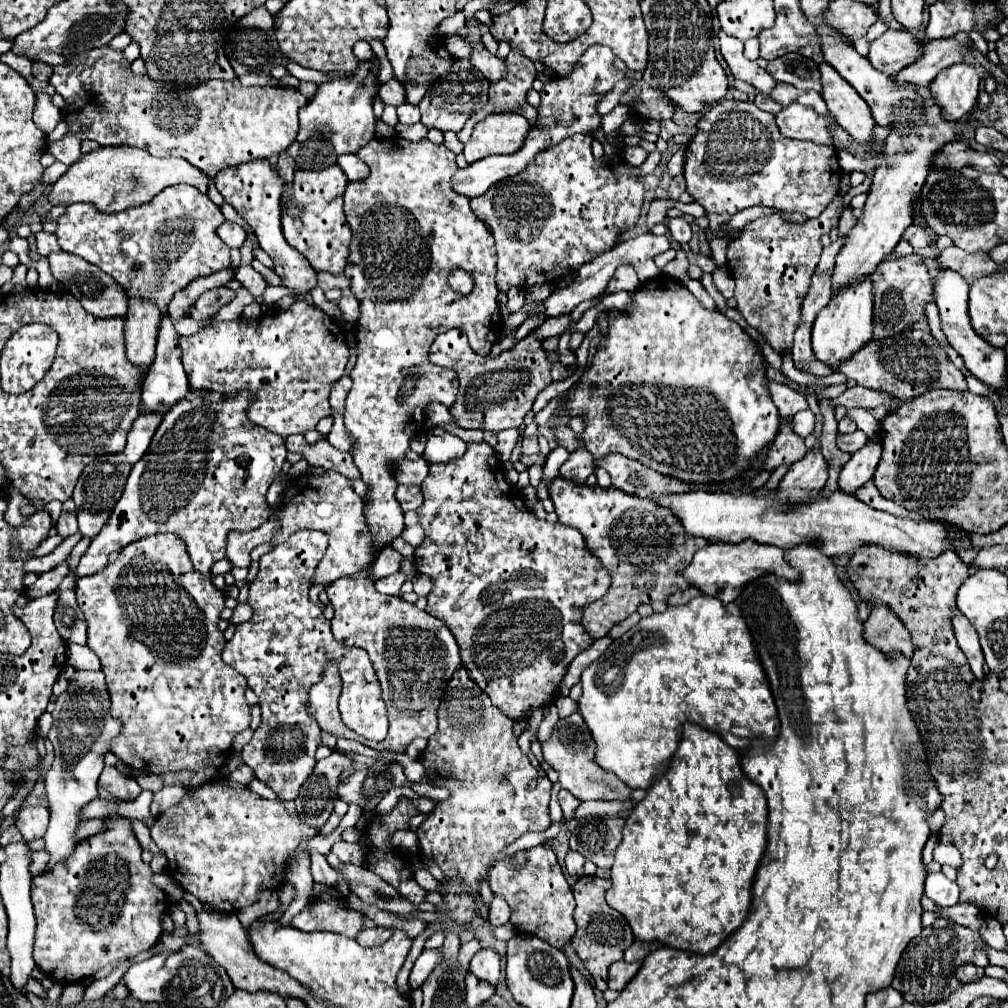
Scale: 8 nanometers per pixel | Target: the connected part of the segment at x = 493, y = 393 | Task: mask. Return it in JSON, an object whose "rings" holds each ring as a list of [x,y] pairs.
{"rings":[[[447,331],[433,341],[429,359],[435,365],[455,369],[459,375],[459,393],[455,403],[449,407],[449,413],[463,429],[517,429],[531,411],[537,393],[551,383],[551,363],[547,361],[545,349],[537,339],[533,339],[533,335],[527,335],[511,351],[505,351],[499,357],[479,357],[471,351],[469,343],[465,343],[463,331]]]}

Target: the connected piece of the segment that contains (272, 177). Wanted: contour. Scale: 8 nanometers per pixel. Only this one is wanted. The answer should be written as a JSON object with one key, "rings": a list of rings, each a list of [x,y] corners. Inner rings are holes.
{"rings":[[[253,159],[249,163],[219,171],[215,177],[215,187],[223,195],[225,203],[229,203],[249,223],[249,227],[257,235],[259,247],[273,259],[273,271],[281,277],[283,287],[291,289],[295,295],[307,295],[313,287],[317,287],[317,271],[299,251],[289,247],[289,243],[281,235],[279,199],[283,191],[283,179],[273,169],[269,159]]]}

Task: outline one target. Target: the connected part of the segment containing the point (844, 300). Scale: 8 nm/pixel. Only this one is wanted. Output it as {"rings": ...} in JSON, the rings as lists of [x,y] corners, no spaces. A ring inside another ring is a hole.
{"rings":[[[871,277],[861,283],[853,283],[853,287],[843,287],[833,295],[829,305],[819,311],[813,325],[813,355],[817,361],[825,363],[835,371],[839,363],[851,359],[861,347],[865,347],[873,339],[873,291]]]}

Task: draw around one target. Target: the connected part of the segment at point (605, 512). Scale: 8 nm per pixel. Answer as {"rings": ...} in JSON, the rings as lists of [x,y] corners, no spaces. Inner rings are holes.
{"rings":[[[557,477],[547,487],[559,521],[581,531],[589,551],[609,569],[613,577],[609,593],[583,609],[581,623],[589,635],[595,639],[605,637],[613,625],[635,613],[641,603],[651,603],[655,599],[663,601],[669,595],[691,587],[689,579],[683,577],[683,571],[693,561],[695,551],[709,545],[709,541],[689,535],[671,511],[653,499],[625,495],[615,487],[589,487],[563,477]]]}

